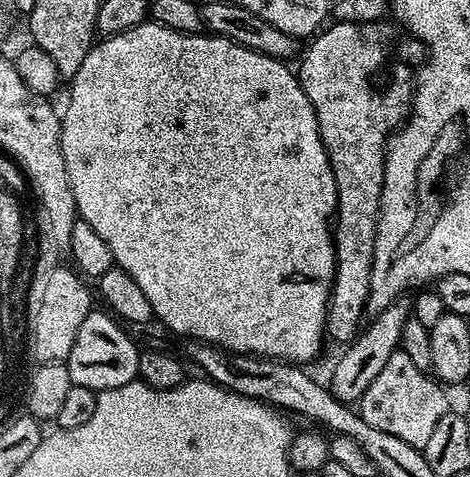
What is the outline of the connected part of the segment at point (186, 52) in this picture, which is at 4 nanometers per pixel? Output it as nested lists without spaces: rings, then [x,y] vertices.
[[[147,21],[127,31],[121,31],[118,35],[105,36],[90,48],[88,57],[84,57],[84,65],[80,65],[80,69],[74,74],[73,79],[69,80],[70,100],[66,103],[66,115],[64,111],[61,116],[62,152],[64,153],[64,165],[68,169],[68,181],[72,185],[72,197],[76,197],[78,218],[88,221],[88,225],[92,225],[92,229],[96,229],[96,234],[108,244],[108,249],[112,249],[115,264],[122,267],[124,273],[128,273],[128,277],[132,277],[132,281],[136,281],[136,285],[140,285],[144,297],[148,297],[148,305],[152,305],[154,319],[157,322],[162,322],[168,330],[175,331],[178,335],[184,335],[183,337],[187,340],[201,340],[203,343],[225,348],[231,353],[265,356],[286,360],[290,364],[306,365],[309,359],[317,357],[318,350],[322,347],[322,339],[324,340],[326,335],[326,306],[330,304],[330,287],[334,284],[334,240],[332,227],[328,220],[338,209],[338,198],[336,197],[336,181],[332,173],[332,165],[328,161],[322,138],[318,132],[318,122],[316,121],[316,113],[312,109],[312,101],[308,101],[304,89],[298,84],[297,74],[291,68],[289,71],[286,67],[289,66],[281,59],[273,59],[264,53],[248,49],[244,45],[234,43],[217,33],[189,35],[188,33],[180,33],[176,29],[168,29],[153,21]]]

